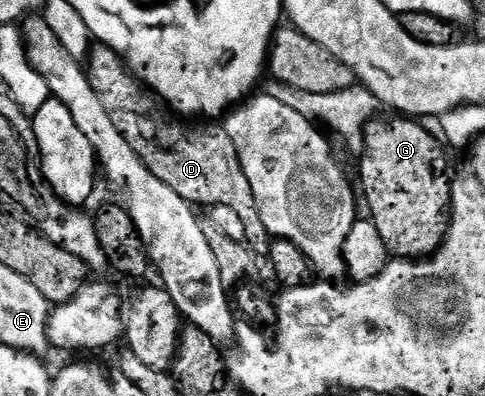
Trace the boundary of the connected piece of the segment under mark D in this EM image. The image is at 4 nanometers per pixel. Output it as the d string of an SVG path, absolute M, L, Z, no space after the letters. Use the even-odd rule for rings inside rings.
M97 42L90 47L87 71L95 94L99 94L99 102L103 102L111 122L115 122L115 130L127 138L131 150L139 154L147 170L191 205L231 206L243 221L245 243L256 252L268 253L271 237L267 226L263 226L259 206L255 206L255 194L251 194L251 182L247 182L247 174L243 174L231 134L227 134L227 130L217 122L197 122L194 128L188 128L185 125L188 123L166 110L161 101L130 72L125 59L106 44Z

